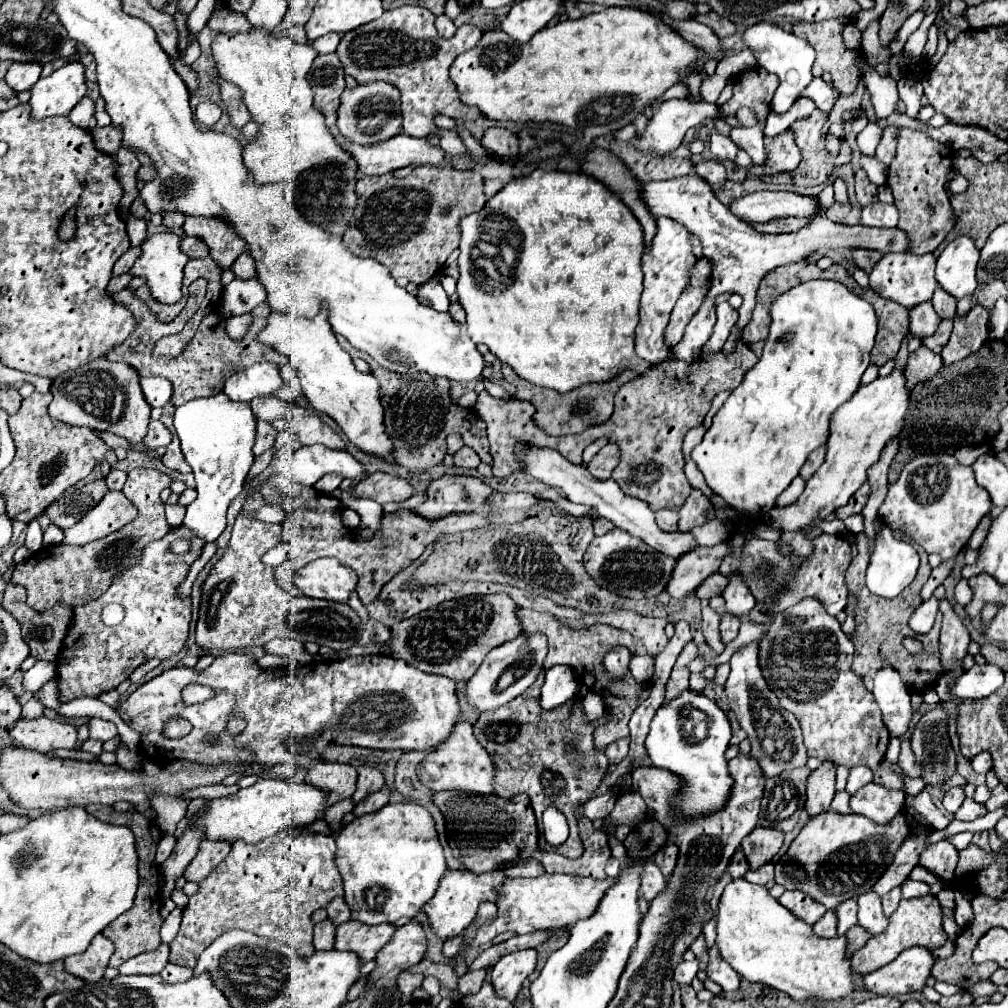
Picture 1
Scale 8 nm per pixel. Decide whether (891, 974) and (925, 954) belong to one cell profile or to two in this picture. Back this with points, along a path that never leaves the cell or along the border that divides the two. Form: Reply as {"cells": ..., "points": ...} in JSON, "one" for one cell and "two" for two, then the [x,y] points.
{"cells":"one","points":[[899,962]]}

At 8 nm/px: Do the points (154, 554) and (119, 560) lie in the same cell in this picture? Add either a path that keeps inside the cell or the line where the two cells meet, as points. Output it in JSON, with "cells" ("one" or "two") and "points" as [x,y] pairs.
{"cells":"two","points":[[73,609],[84,606],[102,596],[111,587],[113,580],[119,574],[141,562],[142,553],[150,543],[161,540],[170,531]]}

